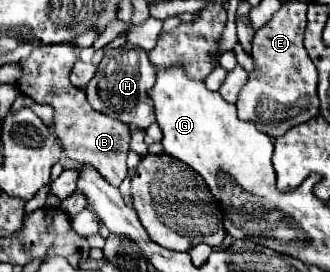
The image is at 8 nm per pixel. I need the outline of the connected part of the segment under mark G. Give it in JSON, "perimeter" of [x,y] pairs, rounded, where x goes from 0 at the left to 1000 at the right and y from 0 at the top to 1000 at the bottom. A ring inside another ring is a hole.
{"perimeter":[[[558,235],[473,250],[473,309],[448,353],[467,375],[473,441],[497,485],[497,559],[552,588],[618,647],[636,706],[679,765],[685,853],[703,860],[709,816],[703,772],[691,772],[703,757],[703,691],[727,691],[733,706],[758,706],[782,728],[824,728],[842,706],[836,640],[818,610],[818,551],[830,537],[824,507],[776,478],[770,449],[727,441],[715,426],[715,390],[685,375],[661,338],[636,338],[612,294],[582,294],[564,272]]]}

